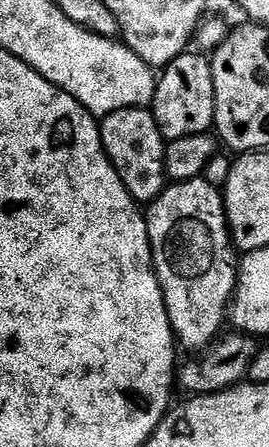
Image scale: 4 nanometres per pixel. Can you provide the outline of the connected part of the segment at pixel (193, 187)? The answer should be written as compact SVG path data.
M205 178L186 180L182 184L171 183L162 189L156 199L149 201L145 209L146 237L150 243L150 258L154 277L162 292L162 301L166 303L166 313L170 319L170 328L177 343L186 348L205 350L219 339L223 331L222 323L228 320L228 309L232 303L232 293L236 287L235 265L218 260L218 248L214 239L218 231L226 228L226 209L224 196L215 185Z

